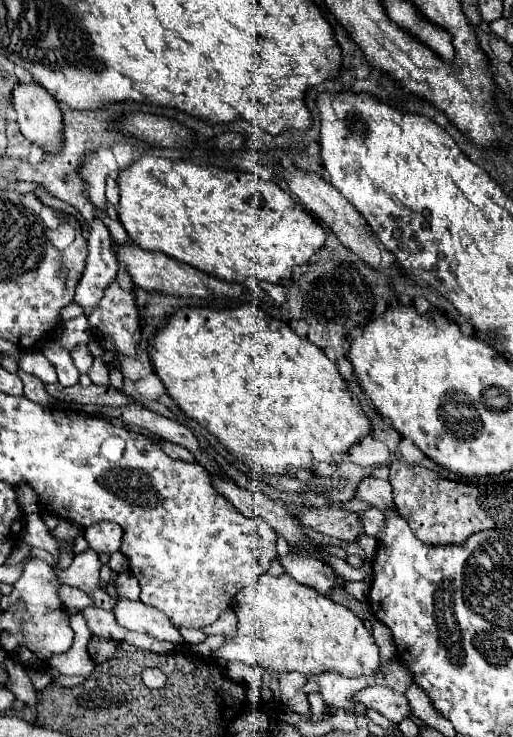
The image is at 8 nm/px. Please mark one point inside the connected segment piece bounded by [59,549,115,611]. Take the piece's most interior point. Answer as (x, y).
(83, 573)

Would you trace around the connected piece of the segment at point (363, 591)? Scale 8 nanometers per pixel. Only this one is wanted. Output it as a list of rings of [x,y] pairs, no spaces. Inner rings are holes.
[[[345,581],[345,589],[355,595],[357,599],[363,599],[367,601],[367,595],[369,595],[369,585],[363,583],[363,581]]]

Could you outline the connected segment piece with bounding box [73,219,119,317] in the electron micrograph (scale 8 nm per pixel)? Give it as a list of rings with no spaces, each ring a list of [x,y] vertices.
[[[93,219],[91,223],[91,235],[89,235],[89,257],[85,273],[77,285],[73,303],[77,303],[83,309],[83,315],[91,315],[97,307],[97,303],[103,297],[103,291],[109,287],[109,283],[115,279],[119,265],[111,251],[111,235],[109,229],[103,225],[103,221]]]

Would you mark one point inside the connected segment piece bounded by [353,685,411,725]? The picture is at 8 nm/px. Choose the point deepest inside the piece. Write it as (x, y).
(395, 707)

